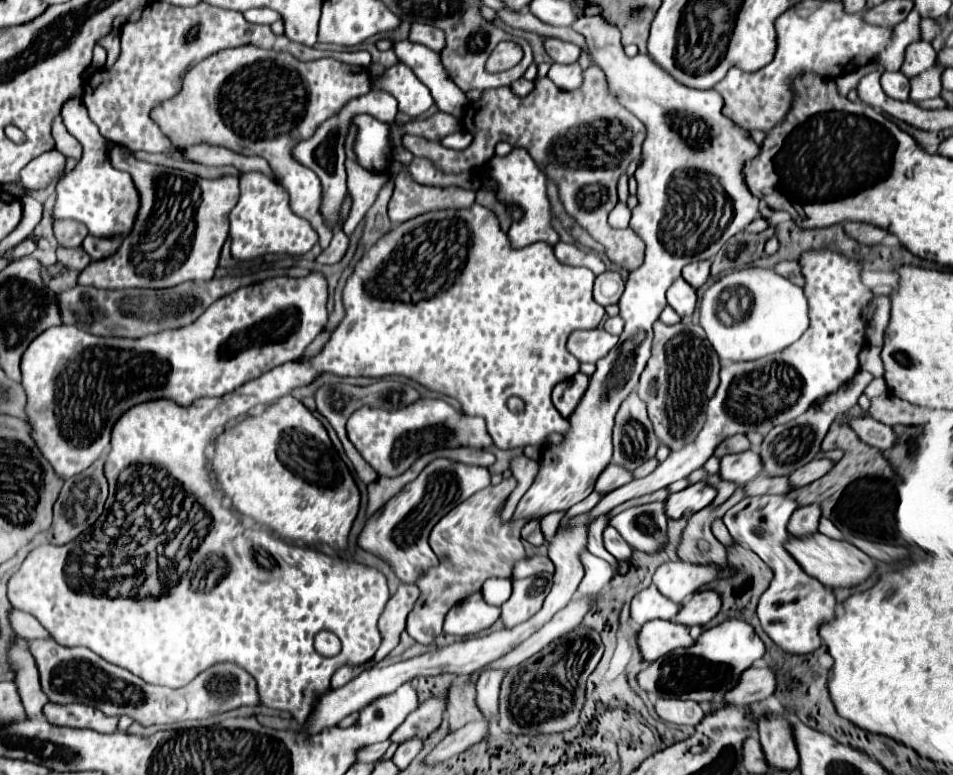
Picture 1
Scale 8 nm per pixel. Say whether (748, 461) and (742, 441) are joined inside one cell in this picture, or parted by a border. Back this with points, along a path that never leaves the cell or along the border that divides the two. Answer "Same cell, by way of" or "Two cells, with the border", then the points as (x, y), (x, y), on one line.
Two cells, with the border (720, 459), (722, 459), (722, 456), (725, 456), (726, 454), (745, 452), (746, 450), (750, 449)

